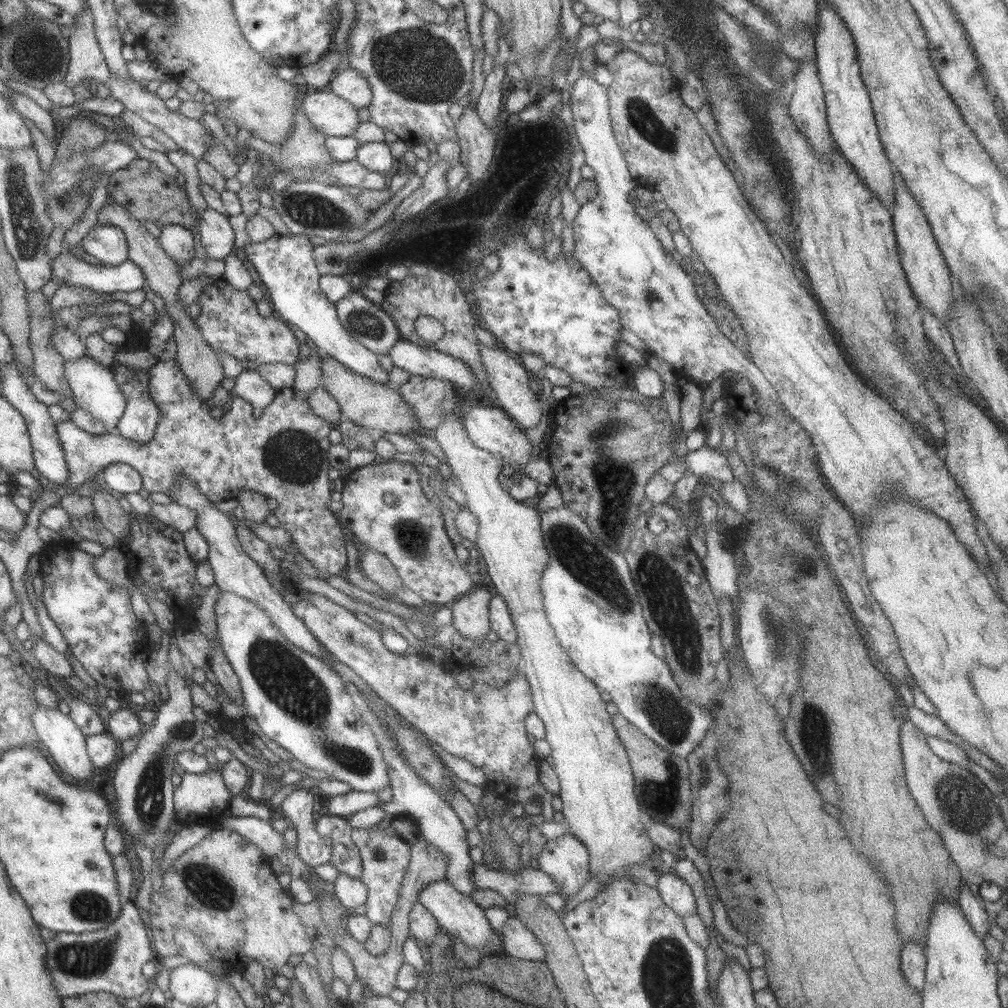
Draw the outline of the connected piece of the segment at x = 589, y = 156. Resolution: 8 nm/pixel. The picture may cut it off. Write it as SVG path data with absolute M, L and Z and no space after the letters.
M587 47L581 50L579 63L580 71L585 74L580 75L569 90L570 108L575 134L585 156L585 165L594 171L593 180L597 186L597 194L589 203L580 205L576 217L571 222L574 244L572 256L589 275L590 282L596 284L604 302L619 313L622 326L633 332L652 356L670 364L676 377L684 376L703 387L708 387L714 384L723 372L731 370L743 374L766 400L774 400L778 406L782 406L778 394L763 373L717 328L713 318L705 311L704 304L695 293L694 274L681 267L677 256L661 246L660 240L655 238L647 222L642 220L627 202L628 192L636 183L628 172L627 164L612 133L606 88L597 84L593 78L593 73L599 65L595 49Z

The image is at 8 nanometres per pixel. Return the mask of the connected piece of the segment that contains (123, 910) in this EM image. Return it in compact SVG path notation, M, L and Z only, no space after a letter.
M134 902L122 903L117 918L96 931L55 934L45 942L45 964L57 996L79 997L93 992L105 992L119 1001L139 999L150 989L150 983L141 975L141 966L148 960L156 961L151 940L145 935L145 926L139 918Z

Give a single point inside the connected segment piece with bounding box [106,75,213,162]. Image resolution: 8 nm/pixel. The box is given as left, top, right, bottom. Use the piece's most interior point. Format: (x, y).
(190, 135)

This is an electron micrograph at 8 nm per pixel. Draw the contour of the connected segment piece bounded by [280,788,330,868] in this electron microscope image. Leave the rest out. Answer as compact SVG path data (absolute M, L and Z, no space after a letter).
M299 788L287 794L280 804L283 816L296 832L296 856L312 868L330 859L330 846L325 845L315 828L318 814L313 811L314 793L311 789Z

